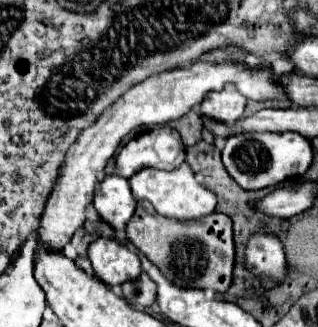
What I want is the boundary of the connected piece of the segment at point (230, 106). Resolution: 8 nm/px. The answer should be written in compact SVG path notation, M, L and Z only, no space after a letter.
M226 86L222 92L208 92L202 104L198 106L198 114L214 122L232 124L240 120L244 106L246 106L246 100L242 98L242 94L236 92L234 86Z

